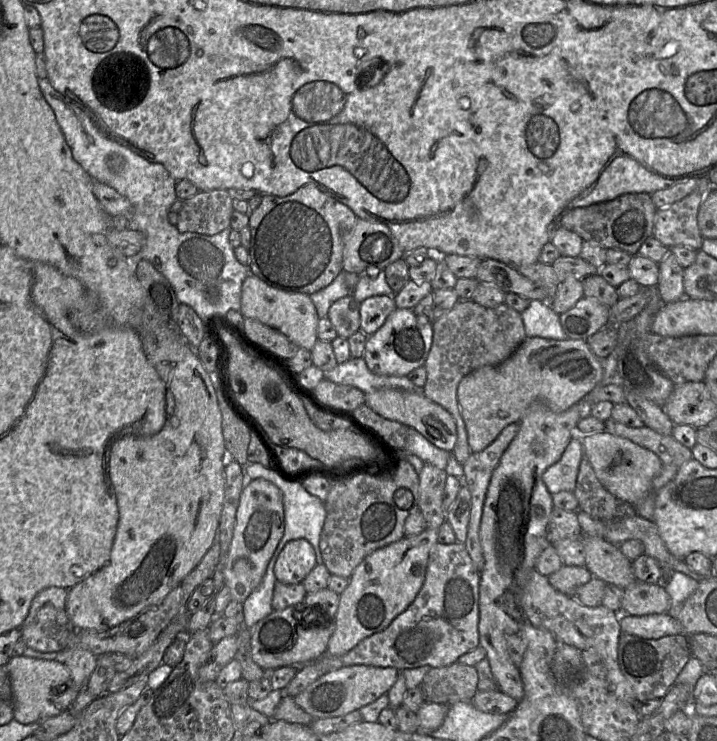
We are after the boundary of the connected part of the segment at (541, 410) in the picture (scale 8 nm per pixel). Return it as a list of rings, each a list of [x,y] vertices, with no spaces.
[[[605,381],[594,388],[585,398],[562,412],[553,412],[543,403],[534,403],[519,422],[519,431],[507,447],[494,469],[487,489],[479,537],[484,557],[484,565],[480,571],[479,583],[479,645],[486,651],[491,672],[495,678],[497,689],[520,701],[524,695],[524,687],[520,668],[516,666],[507,650],[506,637],[521,633],[524,624],[522,596],[531,572],[536,569],[537,559],[550,544],[546,540],[546,526],[553,511],[552,494],[548,491],[542,476],[563,455],[569,442],[576,434],[578,422],[590,415],[593,404],[608,401],[615,404],[626,402],[625,390],[616,381]]]

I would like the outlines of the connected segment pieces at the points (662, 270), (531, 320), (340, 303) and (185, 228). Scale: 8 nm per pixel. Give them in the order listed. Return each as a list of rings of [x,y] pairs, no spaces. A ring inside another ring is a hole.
[[[668,252],[660,263],[657,292],[664,303],[669,304],[685,297],[684,268],[677,262],[672,252]]]
[[[530,300],[529,306],[521,313],[521,317],[527,337],[540,337],[559,341],[567,339],[567,336],[561,326],[559,315],[553,310],[552,306],[548,302]]]
[[[351,295],[336,300],[327,312],[337,336],[348,338],[360,329],[360,303]]]
[[[228,190],[198,191],[183,200],[175,226],[181,233],[218,234],[230,226],[233,200]]]

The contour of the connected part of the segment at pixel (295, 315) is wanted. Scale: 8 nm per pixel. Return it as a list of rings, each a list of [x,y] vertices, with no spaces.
[[[253,274],[249,275],[242,284],[239,312],[244,318],[256,319],[281,332],[298,348],[311,351],[318,340],[316,328],[320,318],[310,295],[273,288]]]

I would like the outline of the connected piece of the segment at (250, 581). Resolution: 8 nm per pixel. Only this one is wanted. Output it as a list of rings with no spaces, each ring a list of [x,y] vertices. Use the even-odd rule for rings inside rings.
[[[262,478],[247,480],[240,495],[230,549],[223,560],[224,581],[232,600],[243,603],[261,584],[284,530],[282,492]]]

